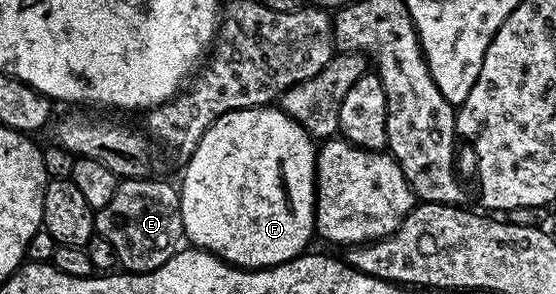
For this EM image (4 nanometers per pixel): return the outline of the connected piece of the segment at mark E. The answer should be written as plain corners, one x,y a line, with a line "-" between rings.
122,179
115,190
115,198
95,212
96,235
107,238
107,242
115,246
118,265
126,272
150,272
163,266
183,240
181,193
167,181
153,179

